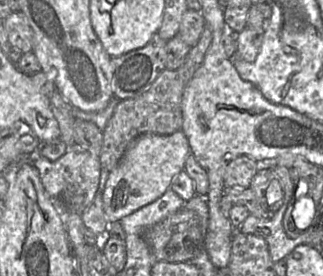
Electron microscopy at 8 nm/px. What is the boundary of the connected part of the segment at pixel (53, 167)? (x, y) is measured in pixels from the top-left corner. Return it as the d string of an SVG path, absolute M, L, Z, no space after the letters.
M77 143L67 147L65 154L56 161L50 161L34 151L28 156L37 168L41 183L50 199L61 201L66 209L77 213L82 213L91 204L100 181L102 166L99 156Z

